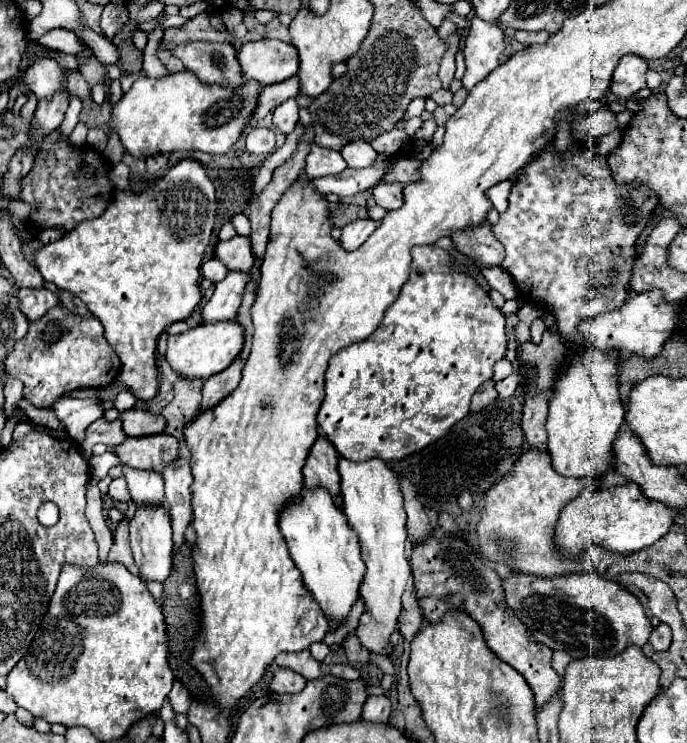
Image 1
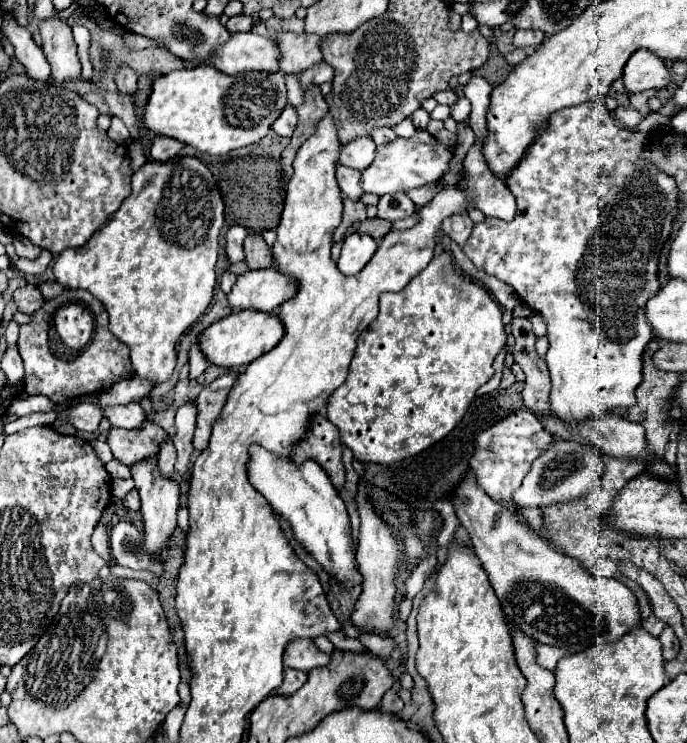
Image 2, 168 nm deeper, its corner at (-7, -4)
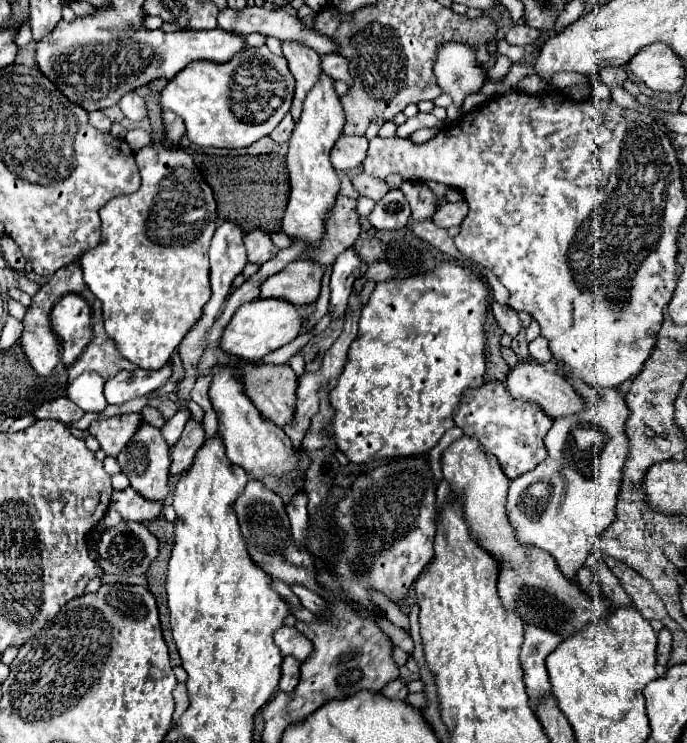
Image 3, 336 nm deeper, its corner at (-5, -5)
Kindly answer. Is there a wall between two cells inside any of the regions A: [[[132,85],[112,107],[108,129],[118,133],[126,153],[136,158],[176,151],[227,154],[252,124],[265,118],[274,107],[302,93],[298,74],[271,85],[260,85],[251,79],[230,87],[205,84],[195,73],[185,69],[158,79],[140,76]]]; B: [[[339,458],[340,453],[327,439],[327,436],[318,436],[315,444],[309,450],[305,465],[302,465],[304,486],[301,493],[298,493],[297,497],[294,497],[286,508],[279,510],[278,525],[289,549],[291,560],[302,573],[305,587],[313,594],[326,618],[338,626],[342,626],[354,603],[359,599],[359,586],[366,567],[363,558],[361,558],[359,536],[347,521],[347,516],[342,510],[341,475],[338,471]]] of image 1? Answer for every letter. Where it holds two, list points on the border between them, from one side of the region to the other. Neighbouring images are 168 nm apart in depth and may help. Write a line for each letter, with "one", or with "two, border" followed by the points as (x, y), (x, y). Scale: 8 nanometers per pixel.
A: two, border (263, 85), (258, 94), (257, 106), (249, 120), (251, 124)
B: two, border (303, 486), (313, 488), (322, 485), (328, 491), (332, 500), (341, 508)

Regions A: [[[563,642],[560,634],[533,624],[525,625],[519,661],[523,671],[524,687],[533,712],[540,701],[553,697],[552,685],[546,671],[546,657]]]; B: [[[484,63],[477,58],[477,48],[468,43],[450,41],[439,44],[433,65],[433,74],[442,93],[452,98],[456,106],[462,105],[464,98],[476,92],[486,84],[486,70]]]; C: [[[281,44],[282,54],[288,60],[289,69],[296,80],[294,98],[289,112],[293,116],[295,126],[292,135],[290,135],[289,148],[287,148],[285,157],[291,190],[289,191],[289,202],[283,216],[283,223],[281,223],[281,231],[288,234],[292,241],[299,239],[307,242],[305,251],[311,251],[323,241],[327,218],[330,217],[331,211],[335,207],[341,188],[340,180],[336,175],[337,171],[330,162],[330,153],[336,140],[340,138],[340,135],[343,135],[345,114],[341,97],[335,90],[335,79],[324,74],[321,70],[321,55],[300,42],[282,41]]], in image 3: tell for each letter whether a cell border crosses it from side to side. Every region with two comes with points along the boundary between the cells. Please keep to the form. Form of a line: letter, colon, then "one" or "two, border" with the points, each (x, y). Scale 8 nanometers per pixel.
A: one
B: one
C: two, border (322, 73), (317, 77), (317, 80), (303, 99), (299, 118), (295, 121)

